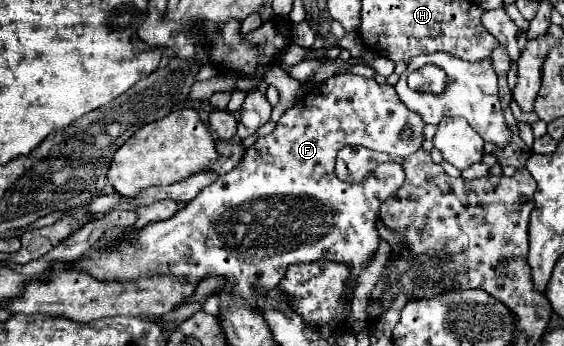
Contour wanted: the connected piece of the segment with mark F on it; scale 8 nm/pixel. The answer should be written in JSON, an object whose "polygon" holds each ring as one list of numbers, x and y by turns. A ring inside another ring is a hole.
{"polygon":[[335,74,317,86,311,102,297,102,277,122,275,130,245,150,239,166,219,176,215,184,203,188,183,210,173,218,147,224,131,244,121,244,115,252,97,252,87,260,75,264,77,272,87,272,99,280,135,280,141,276,183,276,191,282,201,282,211,276,225,276,235,296,251,304,251,292,255,288,275,288,283,278,287,266,295,262,311,260,337,260,353,264,353,278,349,286,355,286,359,270,371,260,377,250,379,234,375,228,379,207,384,199,403,186,405,172,397,162,385,162,377,166,361,183,347,183,335,176,337,152,345,146,365,146,369,150,387,152,391,156,409,156,421,148,423,120,415,116,399,100,397,92,389,84,377,84,373,78],[403,130,411,130,407,140,401,138]]}

